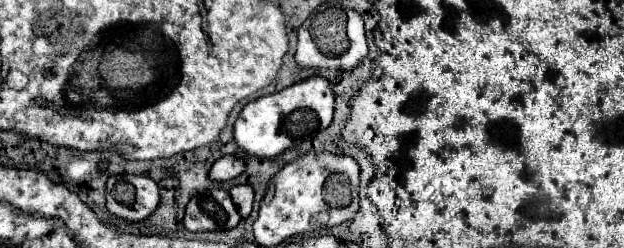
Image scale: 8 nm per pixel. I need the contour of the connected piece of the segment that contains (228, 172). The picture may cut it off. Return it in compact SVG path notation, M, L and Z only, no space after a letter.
M225 156L223 160L217 160L211 170L209 170L209 178L215 182L227 182L237 178L241 172L245 170L245 164L233 156Z

